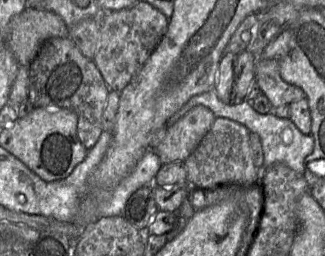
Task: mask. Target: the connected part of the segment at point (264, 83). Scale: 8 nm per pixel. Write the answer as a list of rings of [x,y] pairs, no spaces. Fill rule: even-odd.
[[[258,58],[255,63],[255,82],[270,101],[273,109],[290,105],[305,97],[304,91],[286,82],[280,75],[278,59]]]

